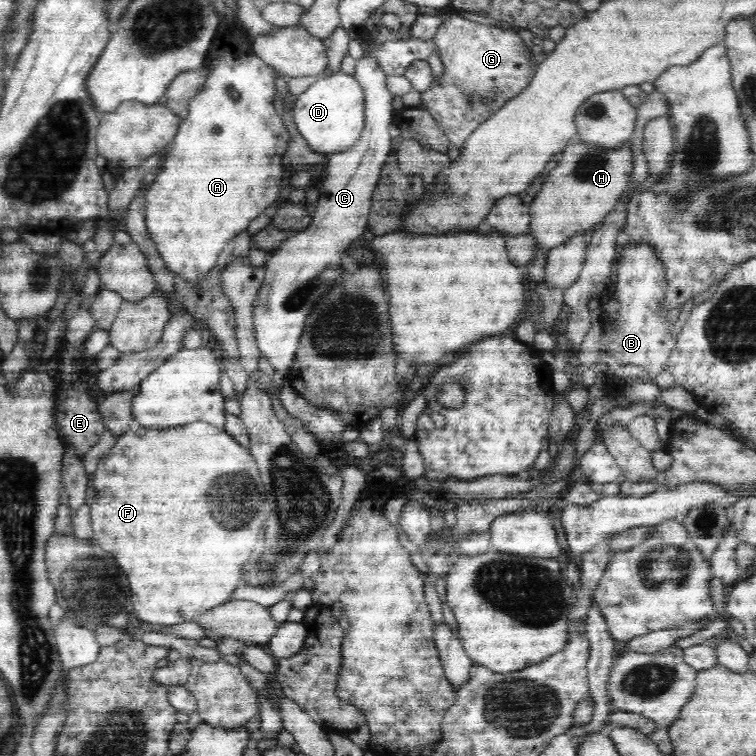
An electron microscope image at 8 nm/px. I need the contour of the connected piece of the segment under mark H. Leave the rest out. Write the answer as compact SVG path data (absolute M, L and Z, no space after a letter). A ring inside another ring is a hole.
M582 140L576 144L569 144L562 152L561 161L547 176L540 192L536 194L536 198L529 206L531 214L529 232L536 241L536 250L540 249L543 254L547 254L551 248L564 244L572 236L580 232L591 233L595 230L608 213L614 210L622 192L628 188L633 169L632 157L630 141L622 143L620 148L602 148Z

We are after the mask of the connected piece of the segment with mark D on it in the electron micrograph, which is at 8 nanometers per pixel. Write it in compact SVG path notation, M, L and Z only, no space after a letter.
M341 70L327 77L320 76L297 96L290 114L302 138L308 142L309 149L330 156L349 150L360 138L365 125L364 101L361 84L354 76Z

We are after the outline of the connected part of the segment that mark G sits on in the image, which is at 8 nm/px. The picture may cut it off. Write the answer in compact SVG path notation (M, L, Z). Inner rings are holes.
M452 14L444 20L434 39L444 72L426 92L420 92L421 102L430 115L438 121L438 125L448 140L461 151L466 139L479 124L482 124L490 115L504 106L507 100L519 95L528 86L540 62L531 59L533 54L530 48L512 28L502 29L496 25L470 22L458 14Z

